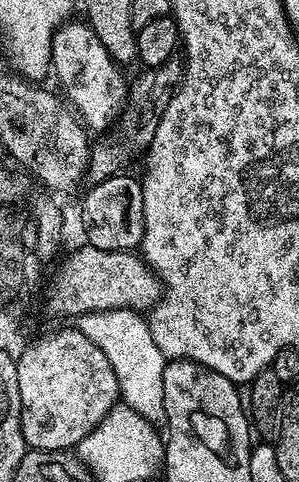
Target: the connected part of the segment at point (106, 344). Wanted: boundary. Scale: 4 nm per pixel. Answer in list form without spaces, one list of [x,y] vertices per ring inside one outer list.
[[[115,308],[75,317],[74,324],[94,342],[94,346],[98,346],[98,350],[102,350],[102,354],[106,354],[106,362],[110,362],[118,378],[120,400],[151,424],[159,425],[166,414],[162,392],[166,357],[158,350],[154,334],[150,334],[147,319],[132,308]]]

